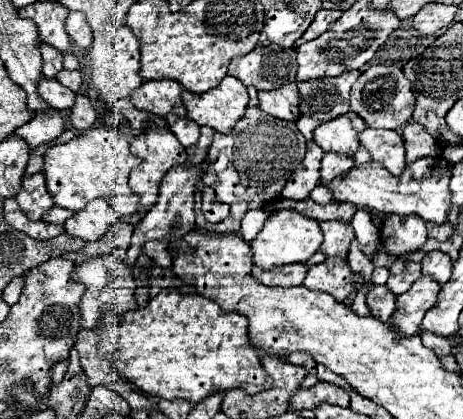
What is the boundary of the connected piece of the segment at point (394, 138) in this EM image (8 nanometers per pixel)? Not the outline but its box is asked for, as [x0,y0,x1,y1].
[359,128,405,176]

